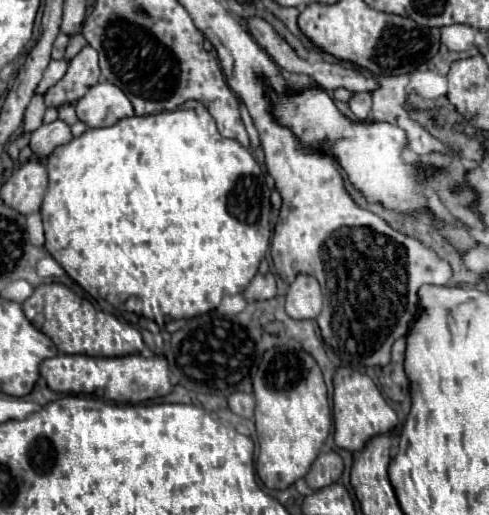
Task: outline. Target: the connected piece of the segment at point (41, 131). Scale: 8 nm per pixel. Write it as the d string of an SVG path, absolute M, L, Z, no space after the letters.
M56 120L52 124L42 124L32 136L30 136L30 148L32 152L44 160L48 158L56 146L62 146L62 144L68 144L72 140L72 134L70 134L70 126L64 124L62 120Z

